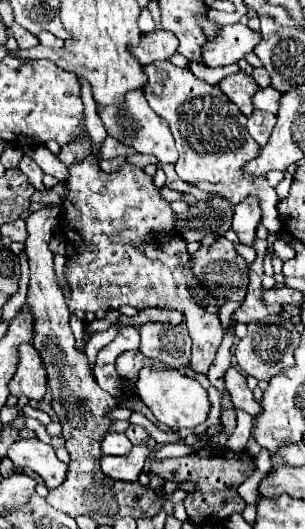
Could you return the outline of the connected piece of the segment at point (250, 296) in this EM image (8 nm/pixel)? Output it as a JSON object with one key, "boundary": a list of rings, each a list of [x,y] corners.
{"boundary":[[[250,273],[250,283],[248,283],[248,293],[246,299],[242,301],[242,305],[232,313],[232,319],[236,323],[250,323],[250,321],[258,321],[270,313],[274,313],[274,307],[266,305],[262,301],[262,281],[256,273]]]}

